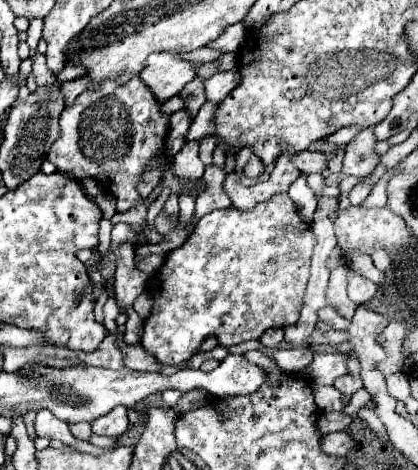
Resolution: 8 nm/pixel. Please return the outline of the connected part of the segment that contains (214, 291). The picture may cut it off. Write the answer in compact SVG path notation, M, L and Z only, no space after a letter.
M280 193L280 195L274 195L270 201L264 201L264 203L258 203L256 209L252 211L238 211L238 209L220 209L220 211L212 211L208 215L204 215L198 223L196 223L196 229L194 233L186 239L186 243L174 251L170 251L166 255L166 261L164 265L160 267L158 273L152 275L150 283L148 283L148 293L150 297L154 299L154 307L152 307L152 313L150 317L144 321L144 335L142 335L142 347L154 355L154 359L160 363L160 365L176 365L176 363L182 363L186 359L190 359L196 349L200 347L200 343L214 335L218 337L220 345L224 347L230 347L230 345L238 345L242 341L250 341L250 339L258 339L264 331L272 329L272 327L288 327L288 325L294 325L298 321L298 315L300 315L300 307L302 307L302 299L304 299L304 291L306 291L306 283L308 283L308 277L310 277L310 257L312 257L312 249L316 245L316 235L312 231L312 223L306 223L300 219L298 211L296 211L296 205L290 203L290 197L288 193Z

